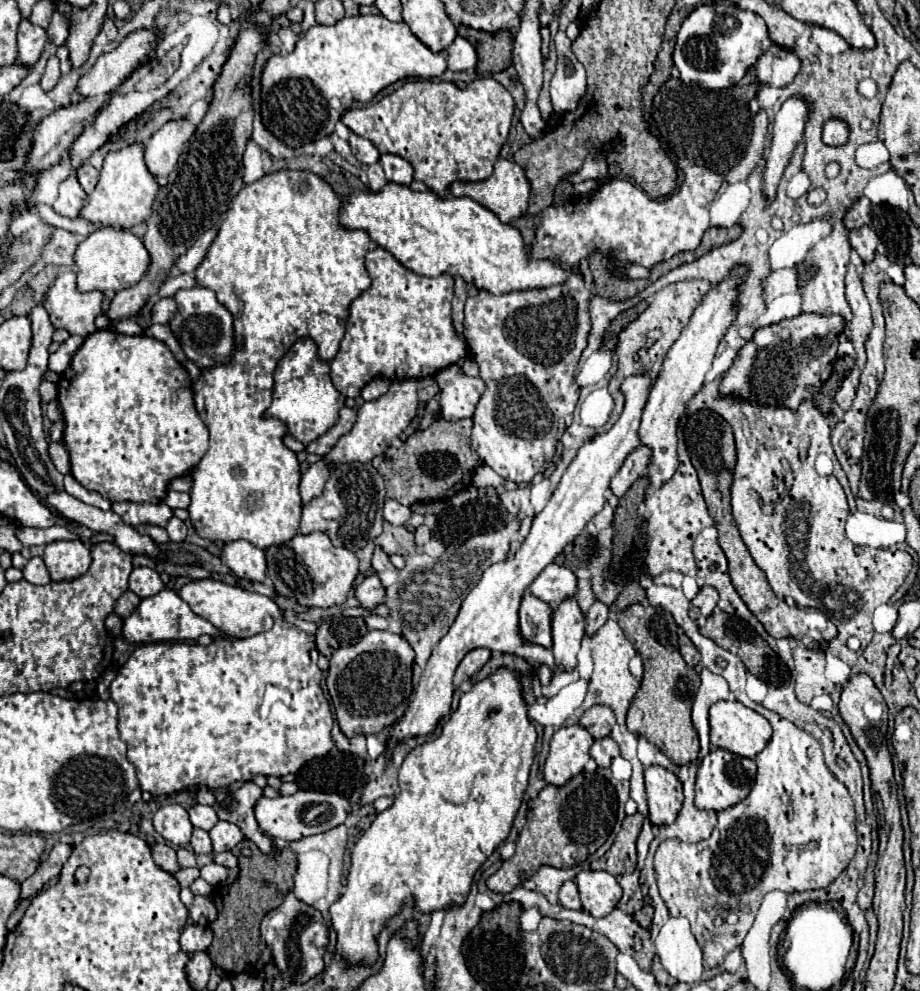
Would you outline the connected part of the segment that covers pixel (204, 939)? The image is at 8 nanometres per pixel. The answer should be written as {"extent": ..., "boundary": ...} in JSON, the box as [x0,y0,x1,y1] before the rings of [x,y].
{"extent":[180,924,212,954],"boundary":[[[192,924],[192,926],[184,928],[184,932],[180,936],[180,946],[188,954],[206,950],[210,946],[210,942],[212,942],[212,930],[204,928],[200,924]]]}

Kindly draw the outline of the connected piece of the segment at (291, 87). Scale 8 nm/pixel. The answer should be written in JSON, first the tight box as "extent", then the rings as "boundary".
{"extent":[262,14,448,148],"boundary":[[[382,14],[342,18],[334,26],[312,26],[298,42],[292,54],[272,56],[262,72],[262,118],[268,130],[282,138],[288,146],[298,148],[312,140],[330,136],[338,118],[352,106],[352,102],[370,102],[388,84],[406,78],[438,78],[448,70],[448,52],[432,52],[422,44],[406,22],[390,22]]]}

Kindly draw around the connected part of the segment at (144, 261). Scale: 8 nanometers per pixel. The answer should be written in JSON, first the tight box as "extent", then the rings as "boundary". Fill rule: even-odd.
{"extent":[74,226,150,292],"boundary":[[[102,226],[80,242],[74,256],[74,264],[78,270],[80,292],[90,292],[90,290],[118,292],[142,280],[142,276],[150,266],[150,254],[142,244],[142,238],[134,236],[130,230]]]}

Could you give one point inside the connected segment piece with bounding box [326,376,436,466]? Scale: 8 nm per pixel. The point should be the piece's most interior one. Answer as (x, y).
(379, 421)

